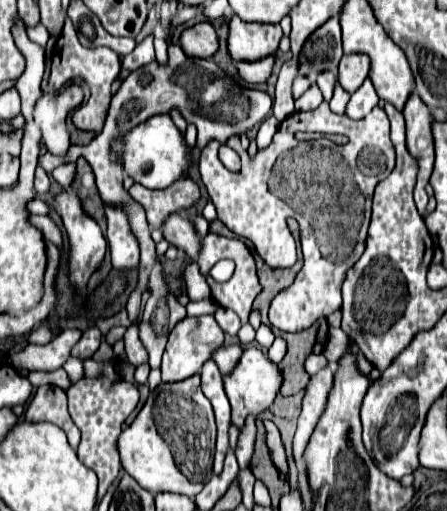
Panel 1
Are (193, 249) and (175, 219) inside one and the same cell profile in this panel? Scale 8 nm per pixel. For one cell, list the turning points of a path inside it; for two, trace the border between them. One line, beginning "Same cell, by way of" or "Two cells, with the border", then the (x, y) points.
Same cell, by way of (180, 235)

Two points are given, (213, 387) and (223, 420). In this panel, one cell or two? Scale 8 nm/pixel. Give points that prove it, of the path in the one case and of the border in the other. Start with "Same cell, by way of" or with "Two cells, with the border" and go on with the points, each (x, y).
Same cell, by way of (221, 404)

